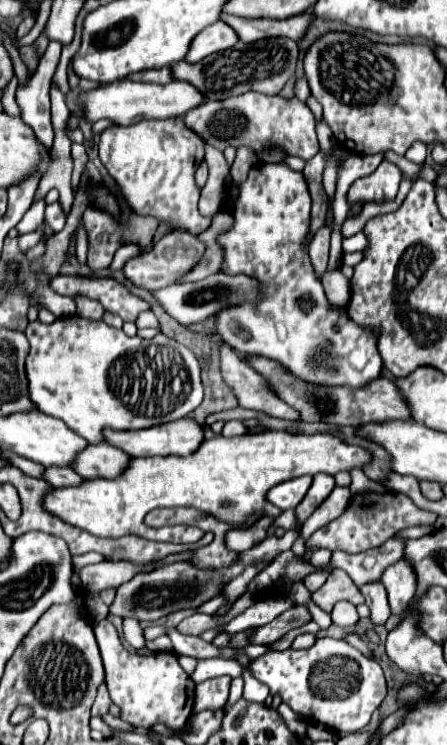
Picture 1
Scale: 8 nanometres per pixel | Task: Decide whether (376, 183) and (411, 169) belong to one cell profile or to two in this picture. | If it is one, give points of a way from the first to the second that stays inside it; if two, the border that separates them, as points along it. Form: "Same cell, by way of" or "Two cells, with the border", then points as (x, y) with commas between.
Two cells, with the border (385, 158), (388, 159), (388, 161), (390, 161), (391, 163), (395, 163), (395, 165), (397, 165), (399, 169), (401, 169), (401, 171), (406, 177)

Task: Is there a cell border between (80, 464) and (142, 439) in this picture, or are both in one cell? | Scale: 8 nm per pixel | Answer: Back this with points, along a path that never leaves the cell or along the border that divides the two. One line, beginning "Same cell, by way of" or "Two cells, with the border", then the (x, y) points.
Two cells, with the border (102, 441), (117, 450), (121, 449), (125, 456), (130, 456), (131, 458)

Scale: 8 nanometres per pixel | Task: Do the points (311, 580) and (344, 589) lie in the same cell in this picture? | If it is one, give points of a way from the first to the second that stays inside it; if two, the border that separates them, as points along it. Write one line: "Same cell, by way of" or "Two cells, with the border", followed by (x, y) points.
Two cells, with the border (312, 593), (324, 585), (329, 577), (329, 571)

